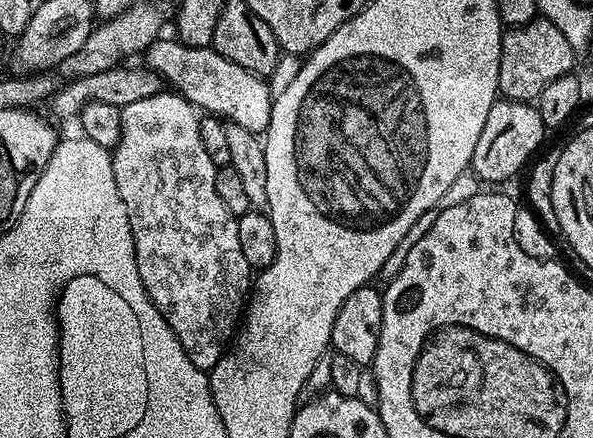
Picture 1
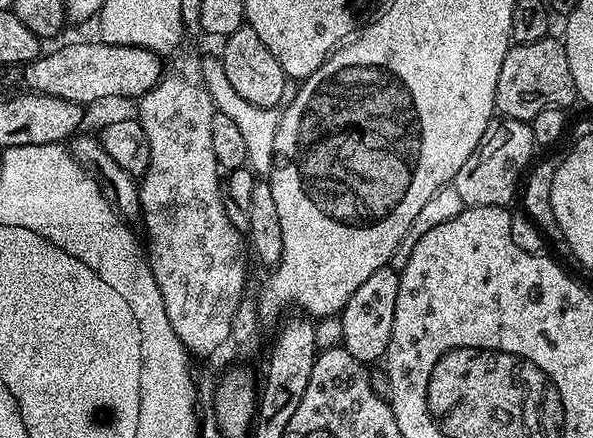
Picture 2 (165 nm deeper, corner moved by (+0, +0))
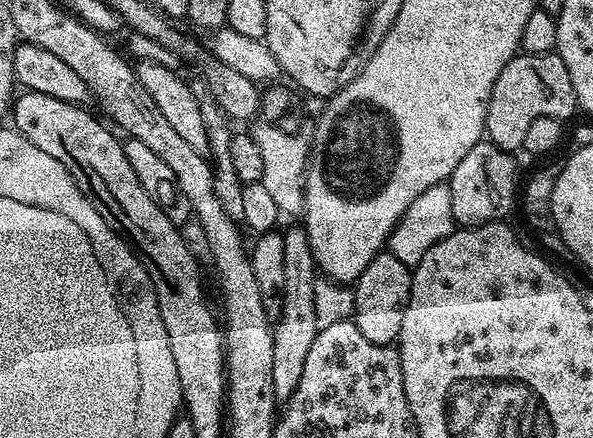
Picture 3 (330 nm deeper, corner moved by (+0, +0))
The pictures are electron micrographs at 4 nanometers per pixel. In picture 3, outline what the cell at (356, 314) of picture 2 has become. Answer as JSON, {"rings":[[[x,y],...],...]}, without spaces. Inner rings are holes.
{"rings":[[[385,250],[377,254],[370,262],[370,266],[366,266],[366,270],[362,270],[360,277],[355,280],[354,323],[369,342],[395,345],[399,341],[402,314],[406,314],[406,306],[410,302],[412,273],[413,269],[409,265],[398,262],[398,258],[394,258],[392,252]]]}

